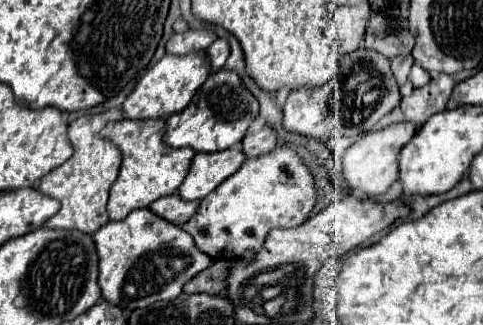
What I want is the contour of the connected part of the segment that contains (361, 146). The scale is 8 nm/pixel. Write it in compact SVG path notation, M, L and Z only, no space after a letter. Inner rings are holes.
M397 123L375 133L367 133L345 151L341 159L341 183L349 189L359 189L359 193L363 193L369 199L379 197L391 187L391 183L397 181L399 149L405 147L413 135L415 135L415 125L405 125L405 123L403 125Z

